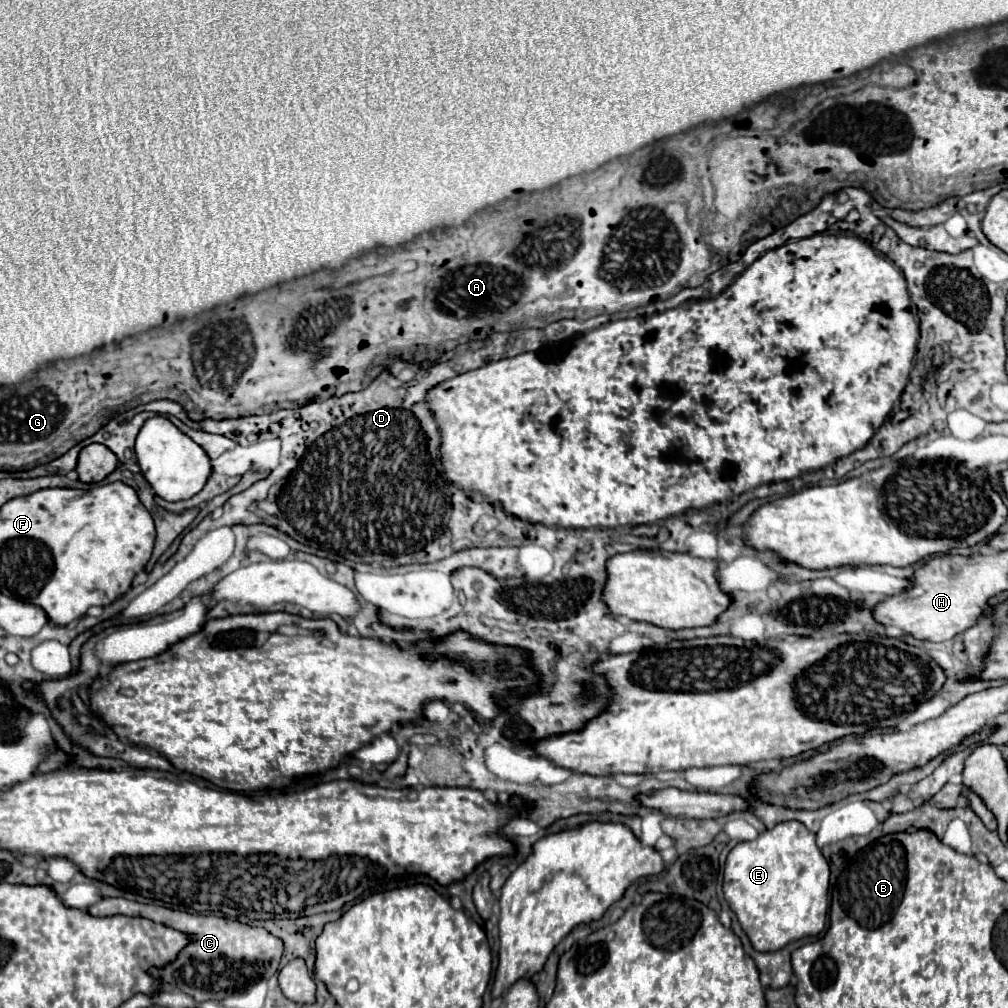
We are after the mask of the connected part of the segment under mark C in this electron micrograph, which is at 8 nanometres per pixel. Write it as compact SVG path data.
M104 898L86 908L92 916L140 916L150 918L152 922L176 928L188 936L188 944L178 952L178 958L164 968L150 968L148 974L164 984L172 984L178 990L194 996L198 1002L204 1000L222 1000L230 994L246 990L262 978L270 978L282 958L282 942L266 932L264 928L250 928L238 920L228 920L220 916L188 914L180 910L162 908L156 904L138 904L124 898Z

